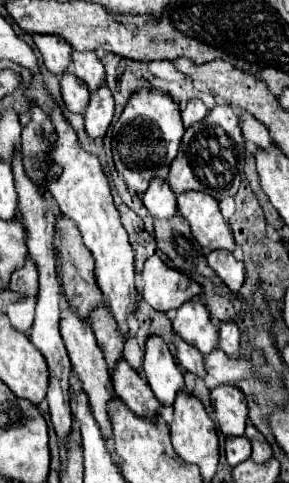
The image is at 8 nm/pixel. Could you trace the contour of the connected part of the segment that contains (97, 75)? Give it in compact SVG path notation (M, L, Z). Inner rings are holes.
M74 52L74 76L86 82L90 92L96 92L106 78L106 72L96 52Z

